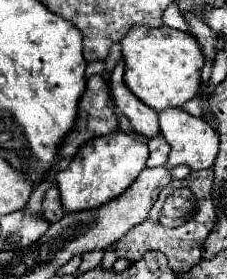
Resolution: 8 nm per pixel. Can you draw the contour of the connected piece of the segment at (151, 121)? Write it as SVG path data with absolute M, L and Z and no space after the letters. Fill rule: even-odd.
M117 63L117 67L111 73L109 83L111 83L111 93L115 99L115 105L131 121L133 131L147 139L161 135L157 113L151 107L147 107L145 103L141 103L141 99L131 95L131 91L127 91L127 87L123 83L123 63Z

